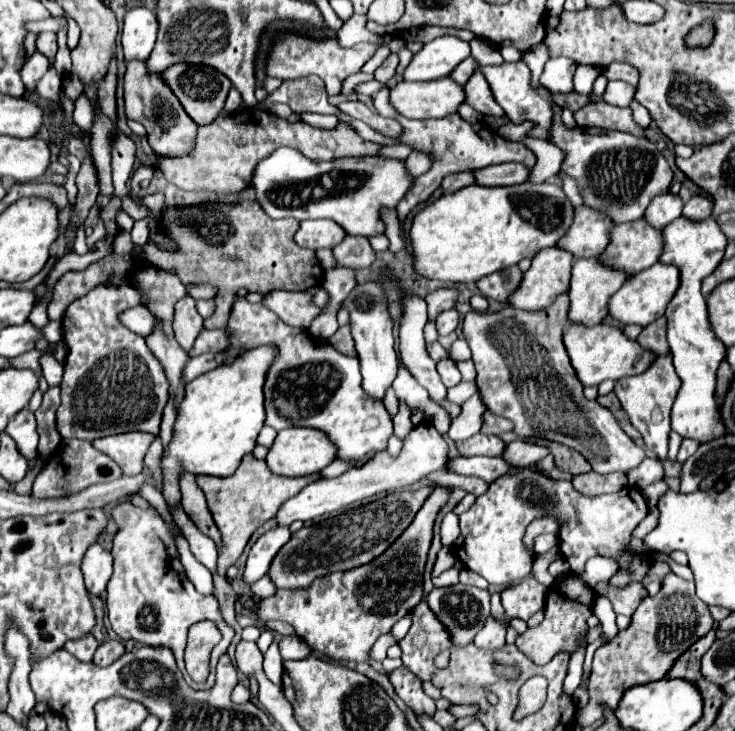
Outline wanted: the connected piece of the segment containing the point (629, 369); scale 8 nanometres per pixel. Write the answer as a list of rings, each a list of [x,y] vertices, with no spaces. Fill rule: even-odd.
[[[569,324],[565,330],[565,348],[569,352],[571,364],[577,372],[577,378],[583,386],[597,386],[603,380],[619,380],[625,376],[641,374],[645,372],[653,360],[657,358],[651,350],[645,350],[639,342],[629,340],[621,328],[609,326],[609,324],[595,324],[595,326],[583,326],[583,324]]]

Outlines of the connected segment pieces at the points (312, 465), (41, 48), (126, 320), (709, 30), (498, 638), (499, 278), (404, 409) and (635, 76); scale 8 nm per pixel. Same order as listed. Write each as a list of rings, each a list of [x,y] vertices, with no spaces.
[[[287,428],[277,434],[267,454],[267,464],[271,472],[283,474],[283,476],[305,476],[305,474],[321,472],[335,458],[337,458],[337,446],[329,440],[325,432],[319,432],[315,428]]]
[[[41,32],[35,46],[37,46],[37,52],[41,52],[43,56],[47,56],[47,58],[55,56],[55,52],[57,52],[57,36],[53,32]]]
[[[137,306],[131,310],[125,310],[121,314],[121,322],[125,326],[129,326],[135,334],[139,336],[149,336],[151,332],[155,332],[155,328],[161,324],[161,320],[157,320],[157,316],[153,316],[145,306]]]
[[[703,22],[693,32],[689,32],[687,44],[689,46],[705,46],[705,44],[709,44],[711,38],[713,38],[713,26],[711,26],[711,22]]]
[[[489,616],[483,624],[483,628],[479,630],[479,634],[475,636],[475,644],[479,648],[501,648],[505,644],[505,632],[507,632],[507,624]]]
[[[513,266],[481,278],[477,282],[477,288],[485,298],[491,298],[509,306],[509,296],[519,288],[517,284],[521,284],[521,278],[523,278],[523,272],[519,270],[519,266]]]
[[[399,400],[399,412],[395,414],[393,422],[395,422],[395,434],[397,434],[399,438],[405,438],[407,432],[409,432],[409,428],[413,426],[413,424],[411,424],[411,408],[407,406],[407,402]]]
[[[625,62],[609,64],[609,68],[605,68],[603,74],[609,80],[623,80],[623,82],[627,82],[631,86],[637,86],[637,82],[639,82],[639,70],[633,68],[631,64],[625,64]]]

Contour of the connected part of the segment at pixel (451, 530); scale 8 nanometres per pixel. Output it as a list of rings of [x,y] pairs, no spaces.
[[[447,512],[441,522],[441,542],[453,544],[453,540],[459,536],[459,518],[453,512]]]

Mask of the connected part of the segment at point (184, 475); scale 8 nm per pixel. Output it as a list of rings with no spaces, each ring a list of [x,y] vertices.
[[[181,472],[179,488],[181,488],[181,502],[183,502],[183,508],[185,508],[187,516],[193,520],[197,530],[203,532],[205,536],[213,538],[213,542],[217,544],[217,550],[221,550],[219,528],[215,526],[215,522],[211,518],[211,512],[207,508],[203,490],[195,484],[195,476],[189,474],[189,472]]]

